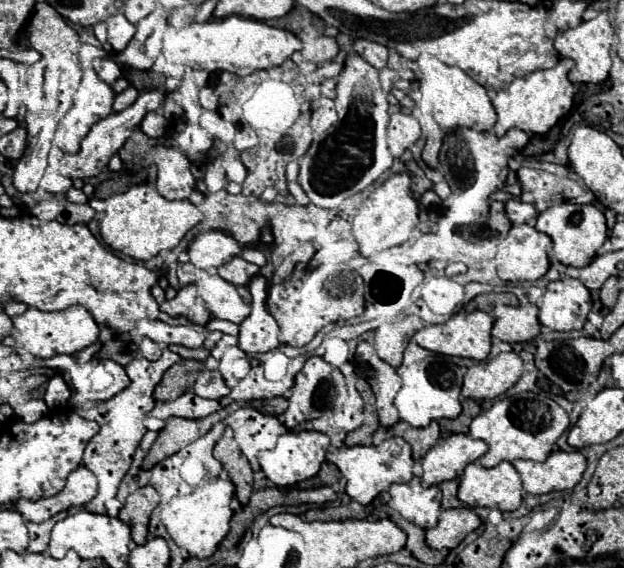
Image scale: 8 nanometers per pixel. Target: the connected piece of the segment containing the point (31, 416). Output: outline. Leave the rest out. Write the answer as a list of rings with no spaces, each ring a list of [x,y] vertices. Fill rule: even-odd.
[[[29,399],[21,405],[19,419],[25,421],[25,423],[35,423],[41,417],[45,417],[45,413],[47,413],[47,405],[45,405],[43,399]]]

